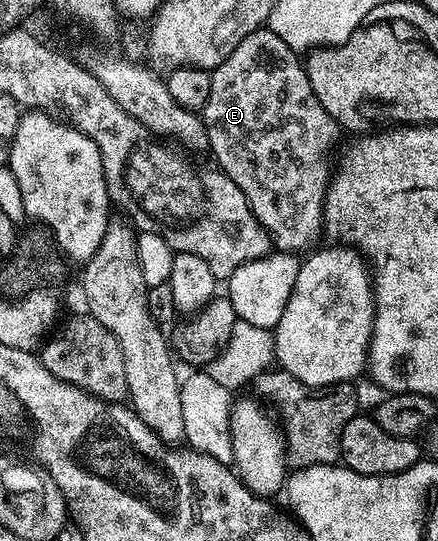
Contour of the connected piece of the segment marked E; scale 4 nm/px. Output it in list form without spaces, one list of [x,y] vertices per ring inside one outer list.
[[[269,27],[256,28],[254,32],[247,34],[247,38],[243,38],[243,42],[239,42],[239,46],[235,46],[235,50],[231,50],[229,57],[221,65],[212,69],[211,94],[207,97],[205,107],[201,109],[199,115],[205,123],[204,139],[209,140],[209,148],[213,151],[214,158],[217,159],[214,160],[216,167],[226,172],[231,178],[231,182],[235,182],[235,186],[239,186],[239,190],[243,190],[243,198],[247,198],[258,224],[268,234],[272,247],[278,252],[294,254],[301,254],[312,249],[318,243],[316,240],[320,238],[321,232],[323,233],[325,200],[331,185],[329,159],[333,156],[333,147],[337,144],[339,129],[331,118],[331,114],[327,114],[327,110],[323,110],[319,98],[315,98],[315,90],[311,90],[311,82],[305,73],[302,57],[294,52],[291,46],[287,46],[287,42],[283,42],[283,38],[279,38],[279,34],[272,32]]]

